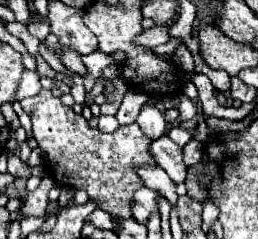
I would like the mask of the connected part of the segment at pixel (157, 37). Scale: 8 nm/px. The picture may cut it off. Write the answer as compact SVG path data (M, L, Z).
M153 26L149 30L143 30L139 36L135 36L133 44L143 46L143 48L155 48L159 44L165 44L169 40L167 30L169 30L167 26Z

